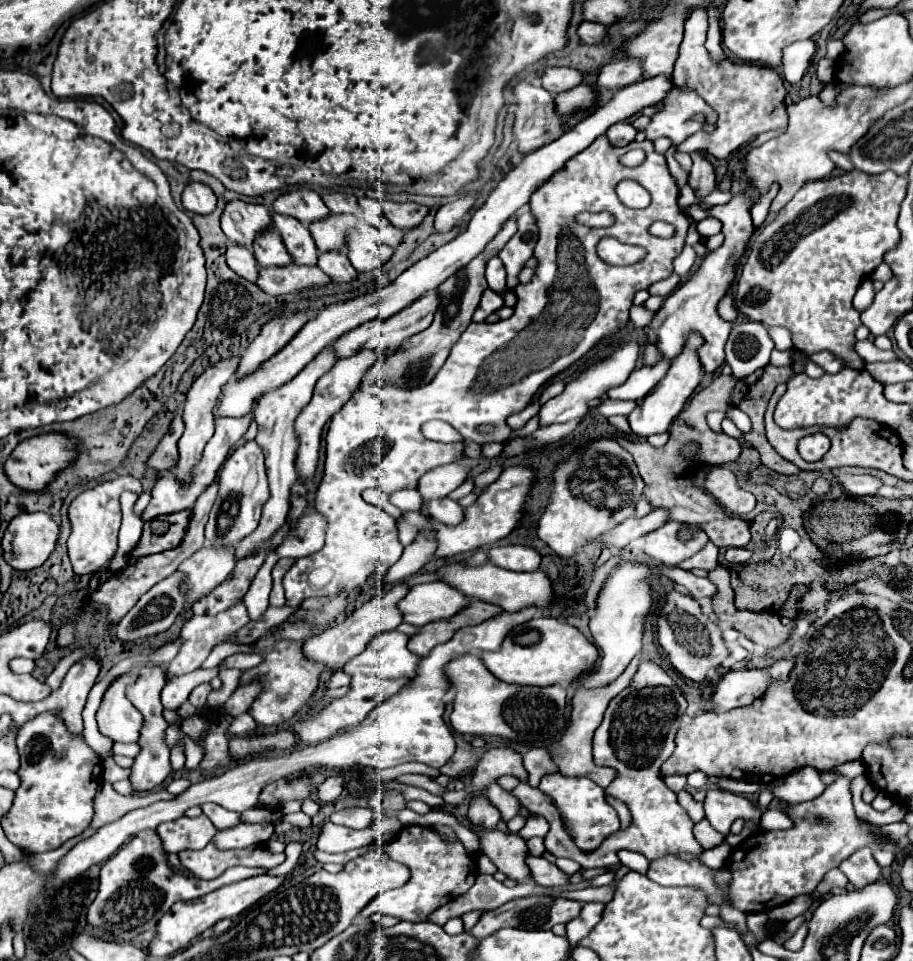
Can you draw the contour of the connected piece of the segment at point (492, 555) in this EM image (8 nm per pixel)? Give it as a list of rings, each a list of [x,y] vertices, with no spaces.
[[[508,545],[492,547],[488,551],[488,561],[508,571],[536,571],[540,565],[540,555],[532,547]]]

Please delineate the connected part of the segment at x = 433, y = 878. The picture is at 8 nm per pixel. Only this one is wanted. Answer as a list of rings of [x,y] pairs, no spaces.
[[[404,827],[388,843],[366,845],[366,847],[360,847],[354,851],[338,853],[338,855],[316,849],[314,859],[322,865],[324,863],[348,863],[372,847],[378,847],[378,849],[386,851],[394,861],[408,865],[412,871],[412,877],[404,887],[400,887],[396,891],[384,891],[384,895],[378,895],[368,907],[364,907],[364,911],[360,913],[360,917],[364,917],[364,919],[372,919],[374,913],[386,913],[386,915],[398,917],[402,921],[426,921],[428,913],[454,901],[456,897],[464,895],[474,885],[476,857],[472,853],[468,853],[466,847],[458,839],[448,841],[436,829],[430,829],[430,827]]]

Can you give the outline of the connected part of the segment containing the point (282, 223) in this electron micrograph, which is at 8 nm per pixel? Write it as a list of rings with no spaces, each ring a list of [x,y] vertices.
[[[268,205],[268,207],[270,207],[270,215],[272,215],[272,221],[274,221],[274,227],[280,233],[280,237],[282,237],[288,253],[292,255],[292,259],[296,263],[316,265],[318,251],[316,251],[316,245],[314,245],[314,239],[312,239],[308,227],[304,227],[298,219],[294,219],[290,215],[276,213],[272,205]]]

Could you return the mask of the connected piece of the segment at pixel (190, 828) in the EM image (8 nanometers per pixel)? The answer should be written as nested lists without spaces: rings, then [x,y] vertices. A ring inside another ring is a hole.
[[[180,817],[176,821],[162,823],[158,835],[168,853],[178,853],[184,849],[202,849],[206,847],[218,829],[208,821],[208,817]]]

